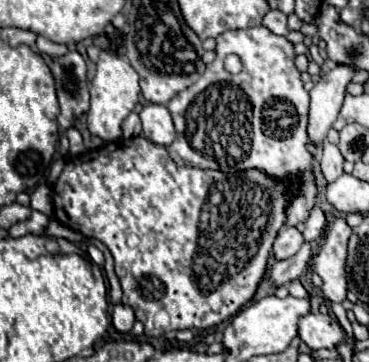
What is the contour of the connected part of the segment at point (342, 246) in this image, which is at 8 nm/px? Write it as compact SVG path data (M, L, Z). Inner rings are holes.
M335 219L325 235L325 243L313 257L313 271L323 279L323 297L333 303L343 303L347 299L345 257L349 235L351 227L345 223L345 219Z

